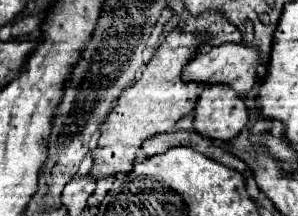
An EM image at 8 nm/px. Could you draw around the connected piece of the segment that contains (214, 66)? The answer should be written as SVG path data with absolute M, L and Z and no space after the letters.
M222 44L210 48L210 52L200 52L186 68L184 68L184 80L192 82L204 82L204 84L230 84L240 96L244 92L250 92L256 82L256 68L260 64L260 50L254 46L244 44Z

